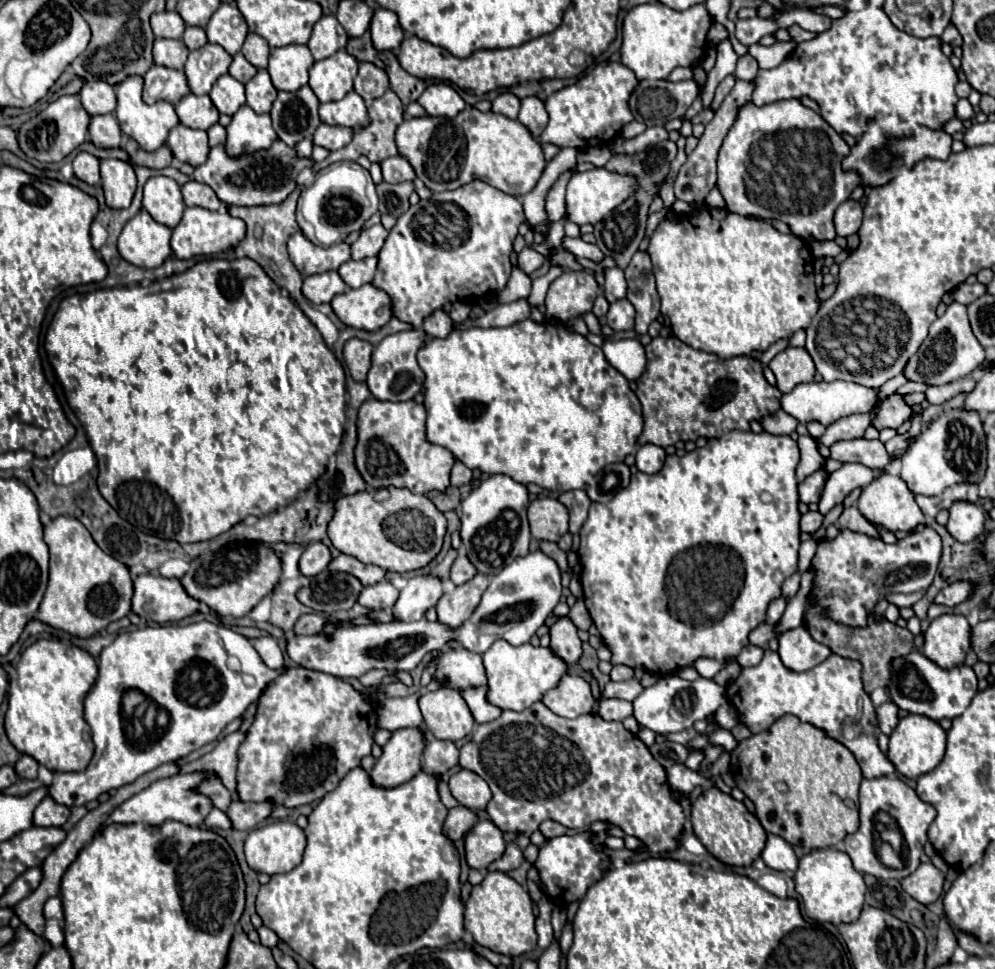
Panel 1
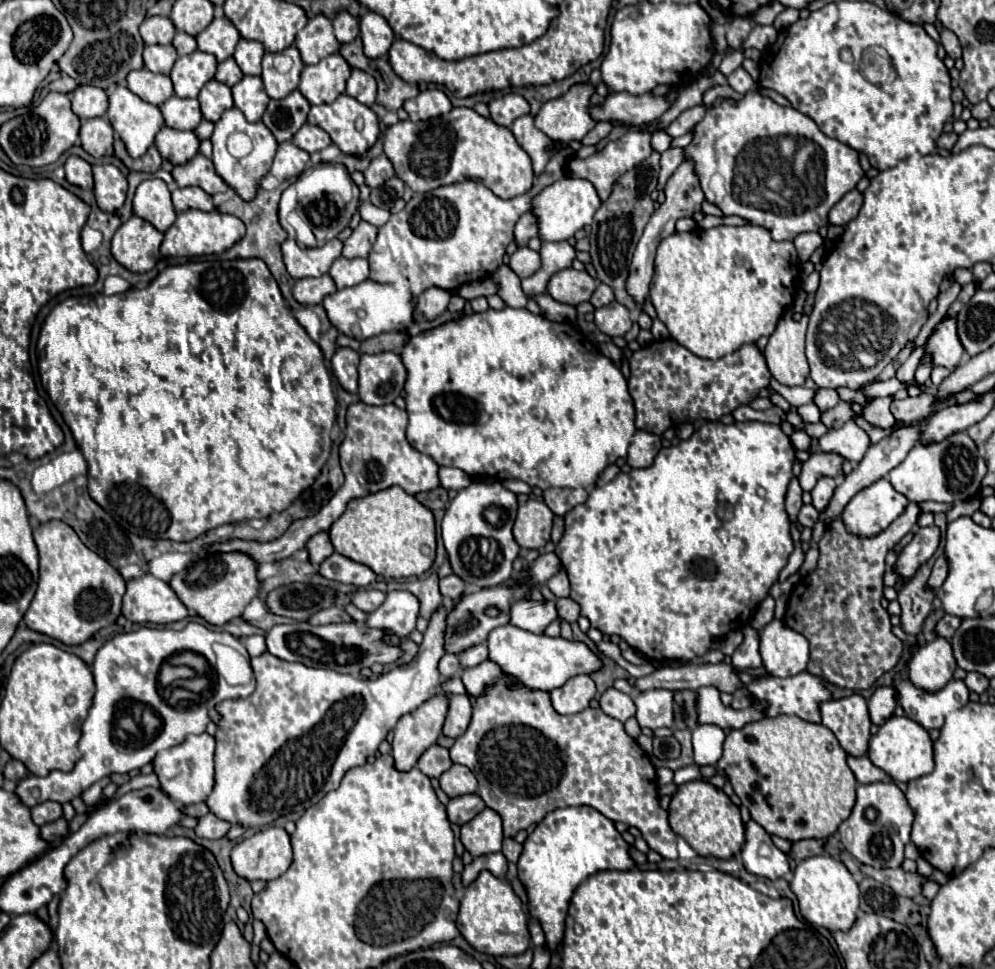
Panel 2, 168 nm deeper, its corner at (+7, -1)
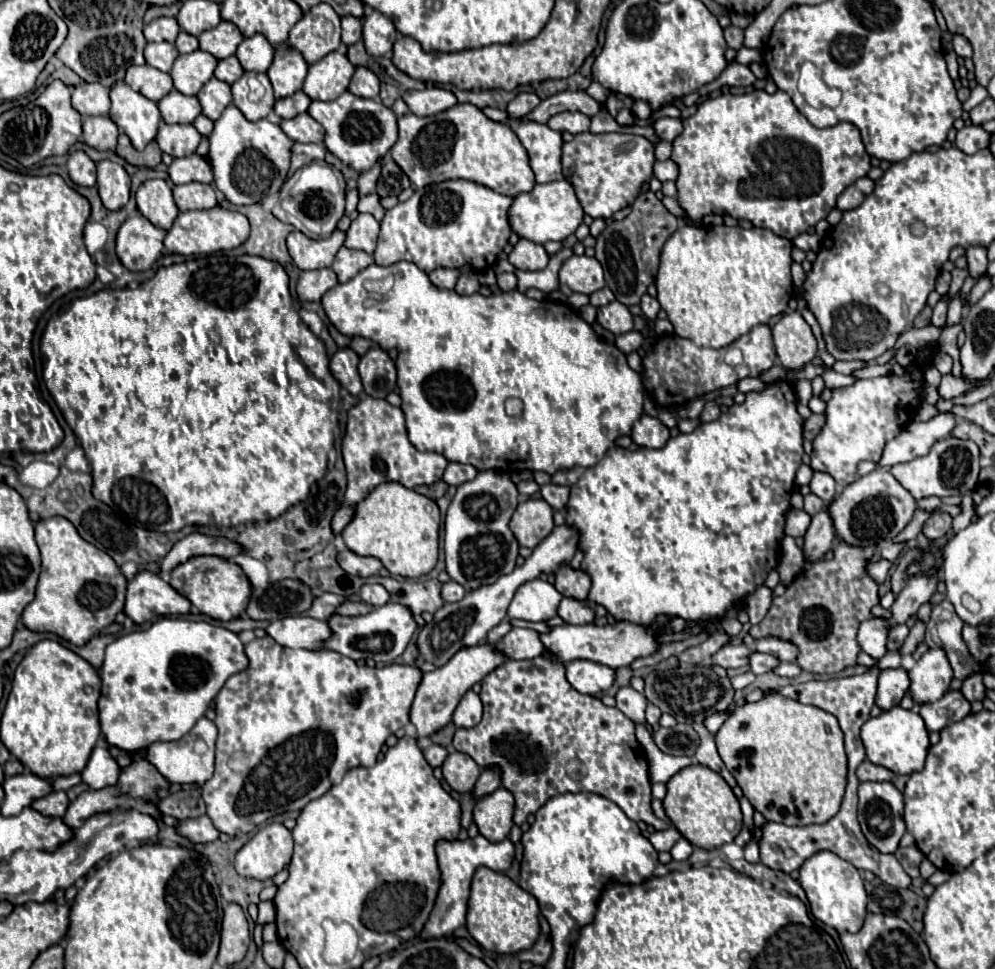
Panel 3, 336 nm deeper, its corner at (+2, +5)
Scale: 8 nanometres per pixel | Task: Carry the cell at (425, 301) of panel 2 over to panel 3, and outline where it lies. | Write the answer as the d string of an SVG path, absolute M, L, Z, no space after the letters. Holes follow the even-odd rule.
M438 269L438 271L432 271L428 277L430 277L432 285L434 285L434 287L438 287L438 289L454 289L458 275L460 275L460 271L446 271L446 269Z

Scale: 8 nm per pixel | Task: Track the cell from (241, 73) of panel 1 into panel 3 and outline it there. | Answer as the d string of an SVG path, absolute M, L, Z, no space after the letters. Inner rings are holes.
M236 55L218 61L218 67L216 67L216 71L214 71L214 77L216 77L216 79L226 81L226 83L230 83L230 85L232 85L236 79L240 79L242 75L244 75L244 69L242 69L242 65L240 65L240 61L238 61Z

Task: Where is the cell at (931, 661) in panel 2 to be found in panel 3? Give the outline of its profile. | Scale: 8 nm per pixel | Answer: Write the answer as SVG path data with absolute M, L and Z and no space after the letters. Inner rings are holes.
M930 647L908 671L908 675L910 695L916 703L938 701L950 689L950 681L954 677L946 651L940 647Z

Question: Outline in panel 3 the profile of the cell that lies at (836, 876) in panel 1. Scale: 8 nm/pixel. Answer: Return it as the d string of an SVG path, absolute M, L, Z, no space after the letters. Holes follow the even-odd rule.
M818 851L800 867L798 883L806 891L810 911L816 919L834 927L836 931L856 933L862 927L866 917L866 889L858 869L852 863L840 859L832 851Z

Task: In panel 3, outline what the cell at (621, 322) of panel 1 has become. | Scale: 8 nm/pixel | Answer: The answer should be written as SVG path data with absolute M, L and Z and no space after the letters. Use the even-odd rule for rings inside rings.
M612 301L612 303L604 305L604 307L600 307L598 311L600 311L598 323L600 323L604 329L612 331L614 335L632 331L632 327L634 327L634 317L632 317L630 309L628 309L624 303Z

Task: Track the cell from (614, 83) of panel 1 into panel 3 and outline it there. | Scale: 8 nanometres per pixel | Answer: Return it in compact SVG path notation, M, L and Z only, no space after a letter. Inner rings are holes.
M562 111L562 113L556 113L548 119L546 123L550 129L556 129L556 131L568 131L572 135L578 135L578 133L584 133L590 129L590 117L588 115L582 115L582 113L570 113L570 111Z

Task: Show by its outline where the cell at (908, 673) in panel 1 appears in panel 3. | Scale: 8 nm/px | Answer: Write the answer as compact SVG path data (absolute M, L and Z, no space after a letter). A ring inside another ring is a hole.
M948 691L936 703L922 703L918 709L928 731L940 731L946 723L958 721L970 713L970 701L962 691Z

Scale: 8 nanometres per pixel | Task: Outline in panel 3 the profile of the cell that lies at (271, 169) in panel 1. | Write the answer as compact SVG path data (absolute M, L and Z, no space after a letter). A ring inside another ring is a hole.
M198 153L174 159L172 165L168 167L168 175L174 185L184 185L184 183L192 183L192 181L208 183L208 185L214 183L214 173L212 173L210 163L204 157L200 157Z

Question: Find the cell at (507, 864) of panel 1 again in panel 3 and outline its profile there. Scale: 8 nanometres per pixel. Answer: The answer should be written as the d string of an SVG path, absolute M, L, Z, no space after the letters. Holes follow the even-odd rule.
M478 835L476 839L466 841L452 841L452 843L438 843L438 865L442 871L442 887L438 891L438 903L434 905L434 915L430 915L430 923L426 923L426 935L422 937L444 937L454 933L458 927L466 923L466 903L470 897L470 881L474 871L484 865L498 873L504 873L512 859L514 859L514 845L510 839L504 839L502 843L490 843L486 837Z

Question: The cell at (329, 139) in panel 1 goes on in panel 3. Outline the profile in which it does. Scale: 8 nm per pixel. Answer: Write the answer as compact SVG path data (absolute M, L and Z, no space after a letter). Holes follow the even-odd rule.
M302 113L288 121L280 121L280 127L296 143L324 143L324 127L308 113Z

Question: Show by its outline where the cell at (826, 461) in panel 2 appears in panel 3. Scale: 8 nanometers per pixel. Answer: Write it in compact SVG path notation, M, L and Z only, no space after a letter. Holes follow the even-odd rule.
M908 375L864 379L850 387L836 389L826 407L826 427L814 439L814 451L810 455L812 471L830 473L838 489L854 483L858 479L856 465L860 461L878 463L884 445L912 421L914 411L922 401L920 391L922 383L912 381Z

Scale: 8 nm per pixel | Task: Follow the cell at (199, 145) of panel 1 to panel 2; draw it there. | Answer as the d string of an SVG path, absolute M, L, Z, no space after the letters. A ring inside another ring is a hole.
M163 127L157 137L155 145L163 159L169 159L173 165L183 165L191 161L199 151L199 139L193 131L179 131L171 127Z

